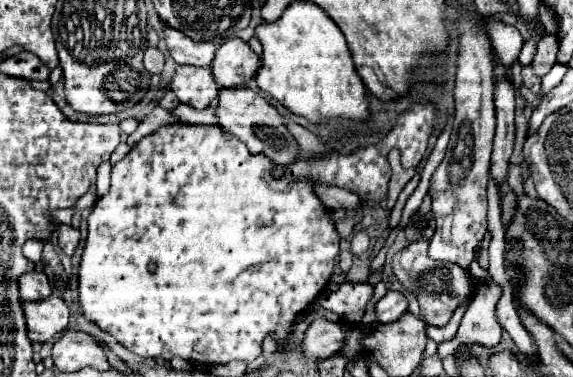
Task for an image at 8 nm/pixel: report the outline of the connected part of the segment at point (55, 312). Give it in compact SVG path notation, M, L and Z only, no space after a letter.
M48 296L38 302L24 302L28 336L32 342L48 342L66 330L70 312L62 298Z

